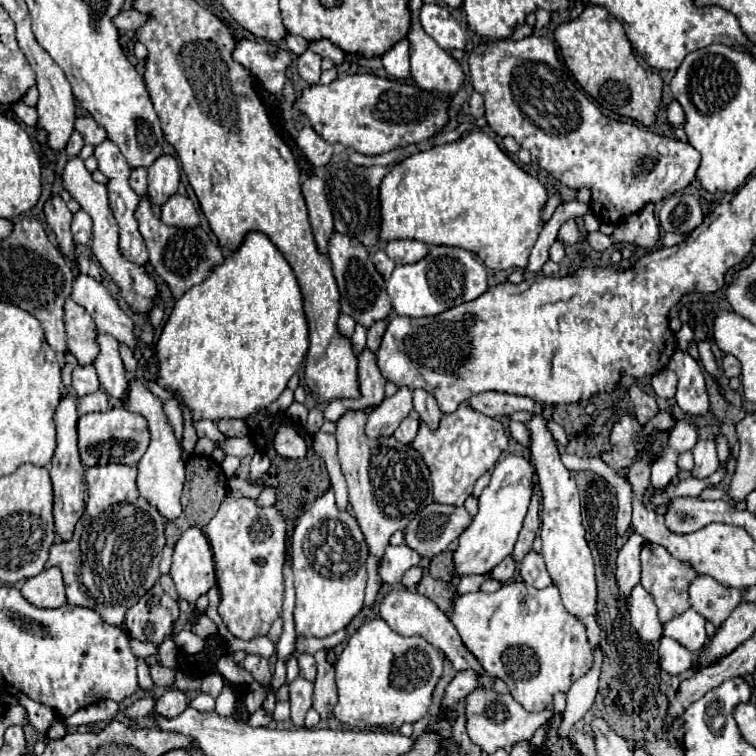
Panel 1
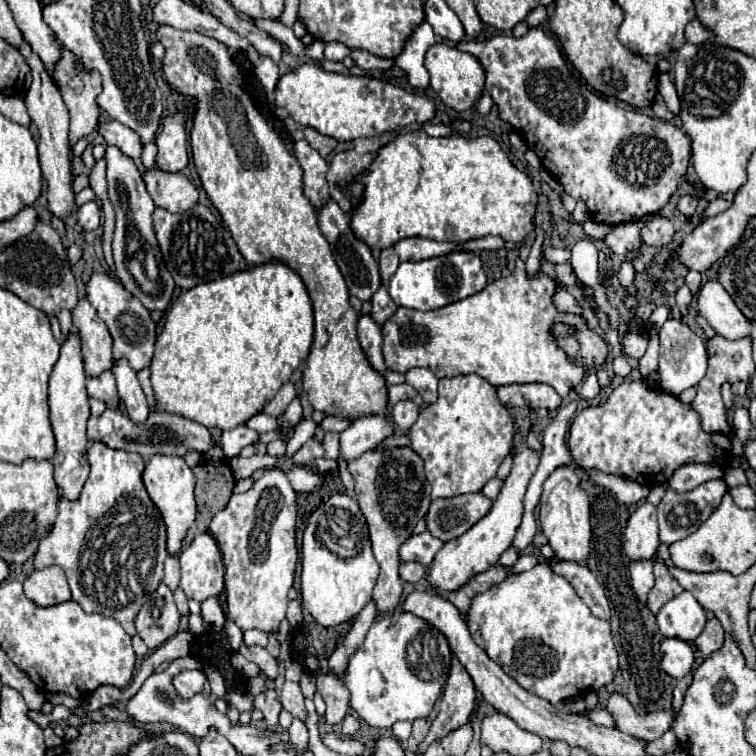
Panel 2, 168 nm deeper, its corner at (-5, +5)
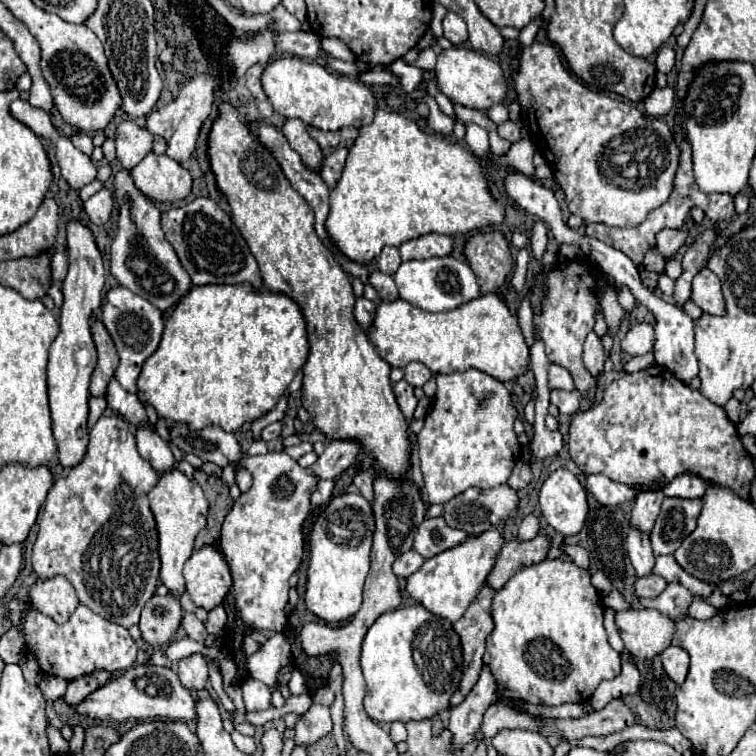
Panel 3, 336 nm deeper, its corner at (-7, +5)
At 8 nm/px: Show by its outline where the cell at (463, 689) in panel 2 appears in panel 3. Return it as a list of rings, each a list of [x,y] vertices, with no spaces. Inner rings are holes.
[[[483,586],[477,598],[471,602],[471,606],[465,610],[465,614],[453,624],[453,630],[459,634],[463,646],[463,678],[459,682],[459,690],[451,696],[451,708],[463,702],[463,698],[475,686],[479,678],[479,670],[483,668],[481,658],[485,652],[485,638],[493,630],[493,620],[489,616],[493,596],[495,590]]]

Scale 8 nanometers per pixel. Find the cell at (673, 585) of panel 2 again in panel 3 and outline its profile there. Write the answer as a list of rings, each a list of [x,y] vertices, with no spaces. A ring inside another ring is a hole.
[[[651,574],[647,578],[637,578],[635,590],[639,598],[657,598],[667,588],[667,580],[659,578],[657,574]]]

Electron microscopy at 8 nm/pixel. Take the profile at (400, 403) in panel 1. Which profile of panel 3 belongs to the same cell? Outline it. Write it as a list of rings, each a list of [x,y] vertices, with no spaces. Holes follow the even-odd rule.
[[[331,440],[325,448],[325,452],[319,456],[317,464],[313,466],[313,476],[301,468],[293,458],[289,458],[285,452],[267,452],[265,456],[249,456],[243,454],[243,462],[239,462],[243,468],[247,468],[253,474],[253,486],[249,492],[241,494],[231,512],[225,516],[221,524],[221,550],[223,556],[231,568],[233,576],[233,596],[235,606],[241,614],[241,620],[255,628],[255,630],[269,630],[269,632],[283,632],[287,624],[287,600],[289,600],[289,578],[297,572],[301,558],[303,558],[303,520],[309,514],[309,496],[317,484],[317,478],[335,478],[343,470],[347,470],[351,464],[357,462],[357,456],[361,454],[361,444],[357,440]]]

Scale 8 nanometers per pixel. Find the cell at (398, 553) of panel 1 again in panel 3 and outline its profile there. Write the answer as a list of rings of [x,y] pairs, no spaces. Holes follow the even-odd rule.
[[[431,518],[431,520],[423,520],[423,524],[419,526],[419,532],[415,536],[415,550],[423,556],[423,558],[433,558],[435,554],[457,546],[459,542],[463,542],[469,534],[463,530],[455,530],[449,528],[443,518]]]

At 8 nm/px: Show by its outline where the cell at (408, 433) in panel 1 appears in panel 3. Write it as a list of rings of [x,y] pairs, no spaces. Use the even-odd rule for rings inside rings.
[[[399,380],[393,390],[395,390],[395,398],[397,398],[397,404],[399,404],[403,416],[407,420],[411,420],[413,418],[413,412],[417,408],[417,398],[413,394],[413,386],[407,384],[405,380]]]

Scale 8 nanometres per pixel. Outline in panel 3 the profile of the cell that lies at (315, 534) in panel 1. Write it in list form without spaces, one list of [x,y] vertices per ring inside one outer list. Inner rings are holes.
[[[341,494],[319,514],[311,530],[311,558],[307,570],[307,608],[325,622],[341,622],[359,612],[363,584],[371,570],[371,540],[375,518],[369,500],[361,494]]]

